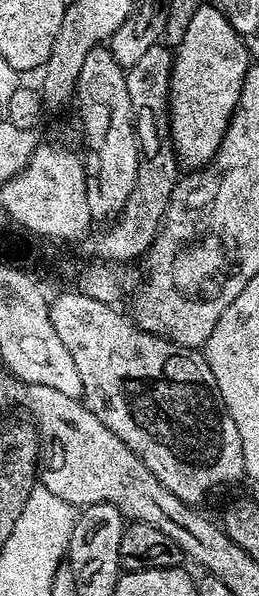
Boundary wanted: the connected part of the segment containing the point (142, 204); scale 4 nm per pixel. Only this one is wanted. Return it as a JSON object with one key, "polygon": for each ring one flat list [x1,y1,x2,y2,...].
{"polygon":[[158,43,144,52,130,69,124,70,127,97,130,99,135,125,141,136,137,154,137,181,124,207,108,226,110,229,93,245,102,262,122,263,121,261,133,261,136,257,137,260,144,258,153,246,153,240,157,238,161,220,165,217,165,208,168,207,169,199,173,196,173,187,179,180,179,162,167,148,166,142,164,145,157,138,157,125,153,122,153,116,157,113,157,101,164,102,169,95,169,70,172,65,170,50,164,44]]}

